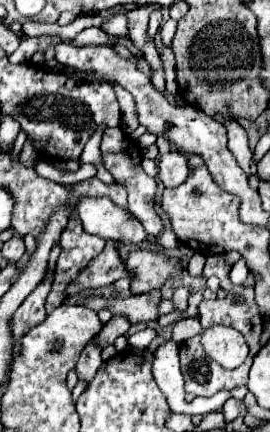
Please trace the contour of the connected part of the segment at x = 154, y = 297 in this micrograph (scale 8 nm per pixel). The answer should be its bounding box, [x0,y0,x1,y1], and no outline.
[84,291,160,323]

